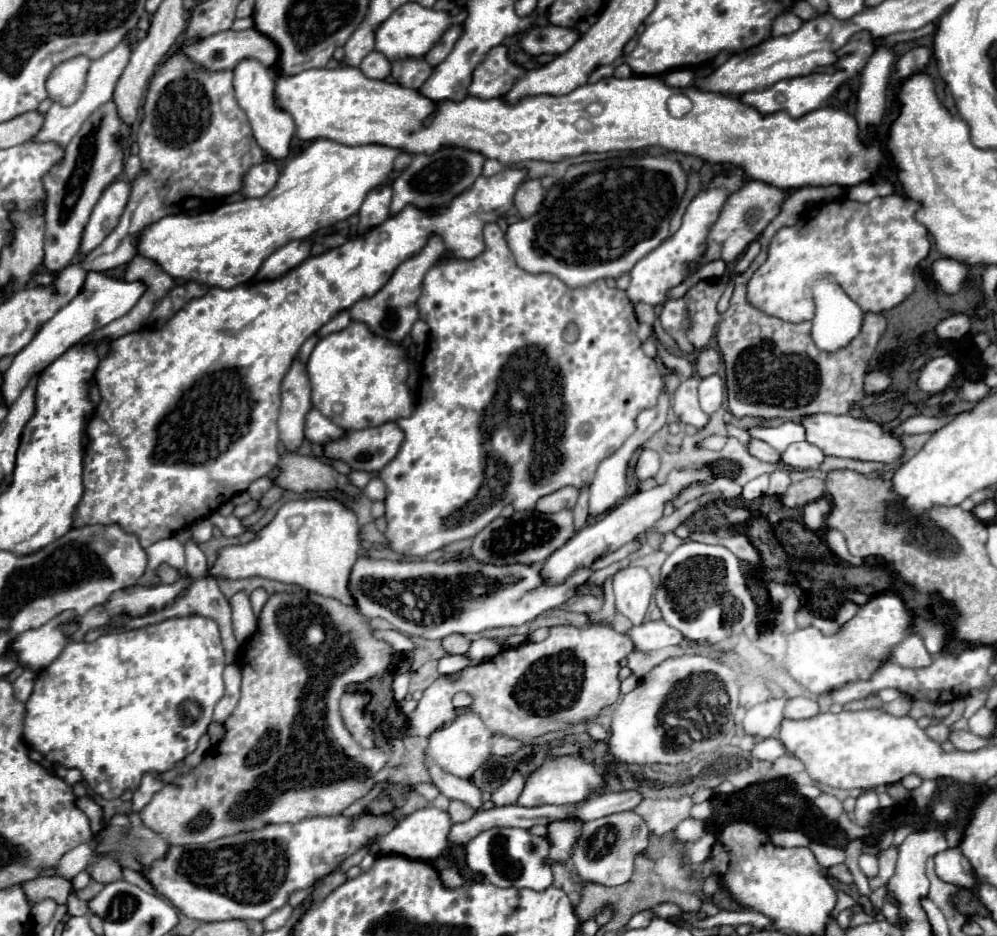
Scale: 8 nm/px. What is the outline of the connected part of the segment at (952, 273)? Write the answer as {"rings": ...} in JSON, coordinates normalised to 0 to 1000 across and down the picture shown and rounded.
{"rings":[[[943,276],[935,280],[935,299],[941,301],[949,314],[963,312],[969,306],[971,297],[973,297],[973,288],[959,278]]]}

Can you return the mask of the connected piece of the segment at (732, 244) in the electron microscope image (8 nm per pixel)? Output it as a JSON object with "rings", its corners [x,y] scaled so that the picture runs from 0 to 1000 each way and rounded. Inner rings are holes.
{"rings":[[[752,192],[746,201],[742,201],[738,207],[734,207],[724,222],[722,233],[718,235],[718,239],[714,241],[714,246],[710,250],[708,274],[704,274],[696,282],[696,286],[710,282],[714,278],[720,278],[720,276],[724,276],[726,280],[738,278],[750,265],[750,261],[764,250],[764,246],[770,241],[770,237],[774,237],[778,233],[788,207],[790,207],[790,203],[772,199],[772,197],[762,194],[762,192]]]}

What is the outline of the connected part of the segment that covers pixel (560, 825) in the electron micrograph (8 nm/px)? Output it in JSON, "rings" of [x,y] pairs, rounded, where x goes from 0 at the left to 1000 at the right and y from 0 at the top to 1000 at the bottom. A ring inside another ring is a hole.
{"rings":[[[570,874],[570,878],[552,878],[548,882],[550,891],[548,891],[548,897],[550,897],[550,904],[552,904],[552,910],[550,910],[550,923],[566,923],[572,919],[574,915],[574,908],[578,906],[578,900],[582,897],[582,882],[586,878],[578,878],[578,874]]]}

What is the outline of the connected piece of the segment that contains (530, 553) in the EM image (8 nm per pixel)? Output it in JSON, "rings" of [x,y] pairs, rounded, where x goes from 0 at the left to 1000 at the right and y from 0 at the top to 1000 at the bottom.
{"rings":[[[540,545],[516,547],[512,553],[499,551],[481,571],[473,575],[471,592],[485,603],[510,605],[510,603],[544,603],[556,588],[566,583],[574,571],[578,571],[574,545],[562,545],[558,549],[544,549]]]}

